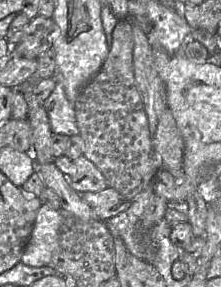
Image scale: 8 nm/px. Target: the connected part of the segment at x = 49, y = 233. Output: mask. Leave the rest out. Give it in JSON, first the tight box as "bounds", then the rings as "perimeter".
{"bounds":[21,204,64,267],"perimeter":[[[42,204],[21,257],[21,263],[42,267],[55,262],[59,248],[59,231],[64,213]]]}

